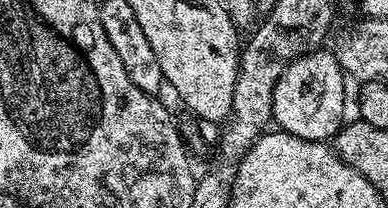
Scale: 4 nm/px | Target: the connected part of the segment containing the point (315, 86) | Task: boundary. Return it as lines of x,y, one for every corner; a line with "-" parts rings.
323,52
306,53
296,61
289,62
281,79
277,79
271,115
274,124
282,132
292,133
301,139
326,142
334,138
345,121
343,118
345,74
343,68
339,66
336,54

